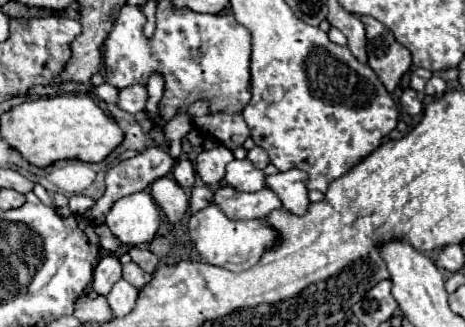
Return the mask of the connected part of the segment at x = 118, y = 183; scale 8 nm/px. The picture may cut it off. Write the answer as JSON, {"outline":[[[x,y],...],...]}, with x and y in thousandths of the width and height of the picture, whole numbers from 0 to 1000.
{"outline":[[[342,443],[312,456],[308,468],[290,474],[286,486],[260,492],[256,505],[247,505],[247,511],[239,511],[239,517],[230,523],[230,541],[226,541],[230,578],[226,578],[222,602],[209,609],[204,627],[200,627],[196,639],[187,639],[178,664],[183,664],[187,676],[196,676],[200,688],[226,682],[226,657],[230,657],[230,639],[239,639],[239,621],[247,621],[256,602],[269,602],[269,596],[282,596],[282,590],[295,590],[295,584],[312,584],[333,547],[355,541],[355,535],[368,523],[372,505],[376,505],[376,492],[372,492],[372,480],[363,474],[363,462],[359,462],[355,450],[342,450]]]}

